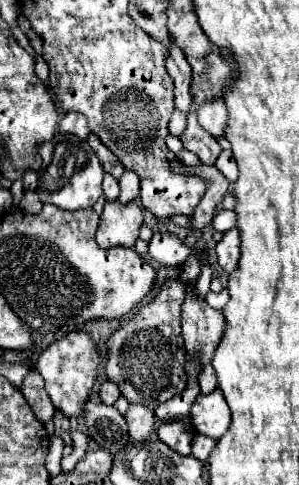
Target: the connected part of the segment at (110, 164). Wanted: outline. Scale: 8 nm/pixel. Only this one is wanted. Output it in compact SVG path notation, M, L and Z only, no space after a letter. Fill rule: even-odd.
M90 135L90 137L88 137L88 145L90 145L92 151L100 157L100 161L102 161L102 165L104 165L104 171L110 173L112 177L120 179L122 173L124 173L124 167L120 165L118 157L116 157L108 147L104 147L102 141L100 141L96 135Z

